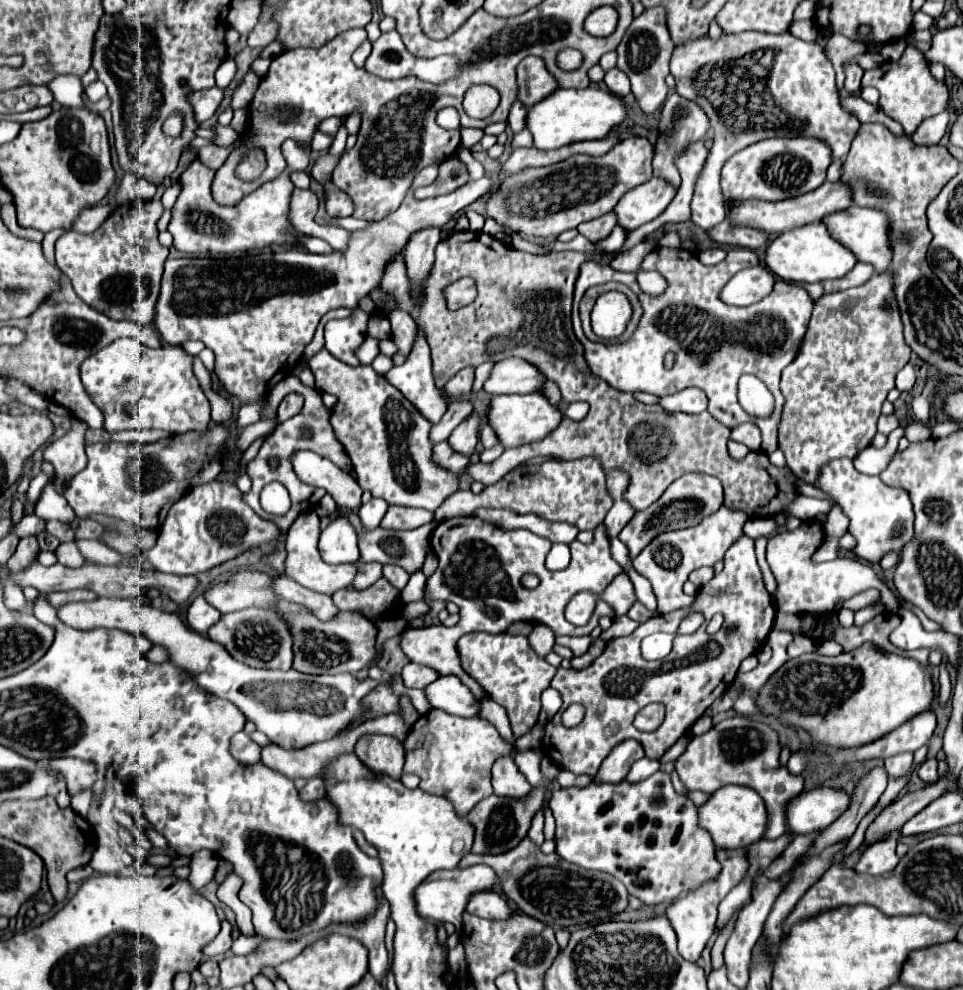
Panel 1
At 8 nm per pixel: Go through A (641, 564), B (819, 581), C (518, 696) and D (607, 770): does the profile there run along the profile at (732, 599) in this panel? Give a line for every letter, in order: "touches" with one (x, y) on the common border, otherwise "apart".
A: touches (680, 609)
B: touches (775, 612)
C: touches (553, 677)
D: touches (617, 745)

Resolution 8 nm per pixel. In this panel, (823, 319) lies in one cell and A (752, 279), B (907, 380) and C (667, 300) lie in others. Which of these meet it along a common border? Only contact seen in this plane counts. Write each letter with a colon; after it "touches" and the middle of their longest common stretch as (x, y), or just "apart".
A: apart
B: touches (898, 372)
C: touches (782, 372)

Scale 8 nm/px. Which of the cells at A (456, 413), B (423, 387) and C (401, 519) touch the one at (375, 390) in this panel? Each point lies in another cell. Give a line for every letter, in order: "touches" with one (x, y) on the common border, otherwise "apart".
A: touches (430, 436)
B: touches (408, 400)
C: touches (412, 507)

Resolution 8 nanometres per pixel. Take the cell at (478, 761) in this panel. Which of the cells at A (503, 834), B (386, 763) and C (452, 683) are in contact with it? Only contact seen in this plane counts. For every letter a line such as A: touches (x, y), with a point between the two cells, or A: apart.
A: touches (479, 801)
B: touches (404, 756)
C: touches (454, 715)

